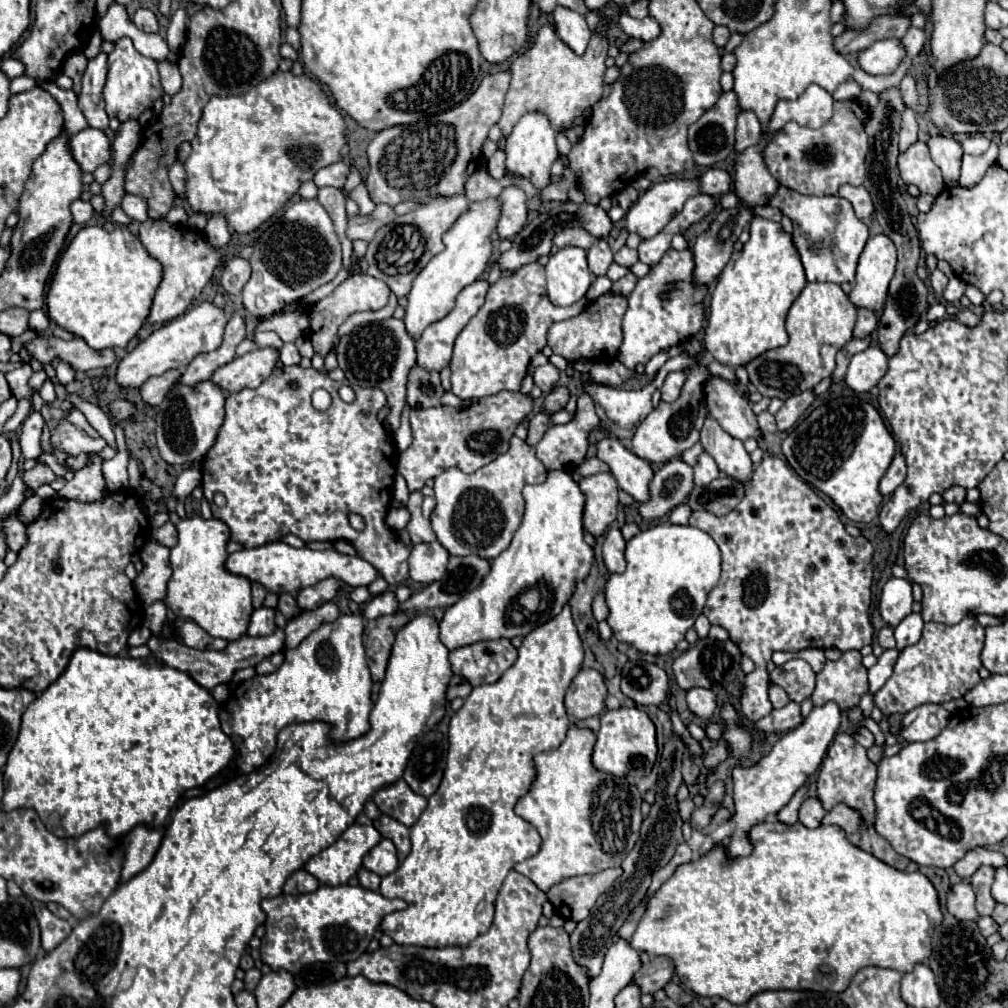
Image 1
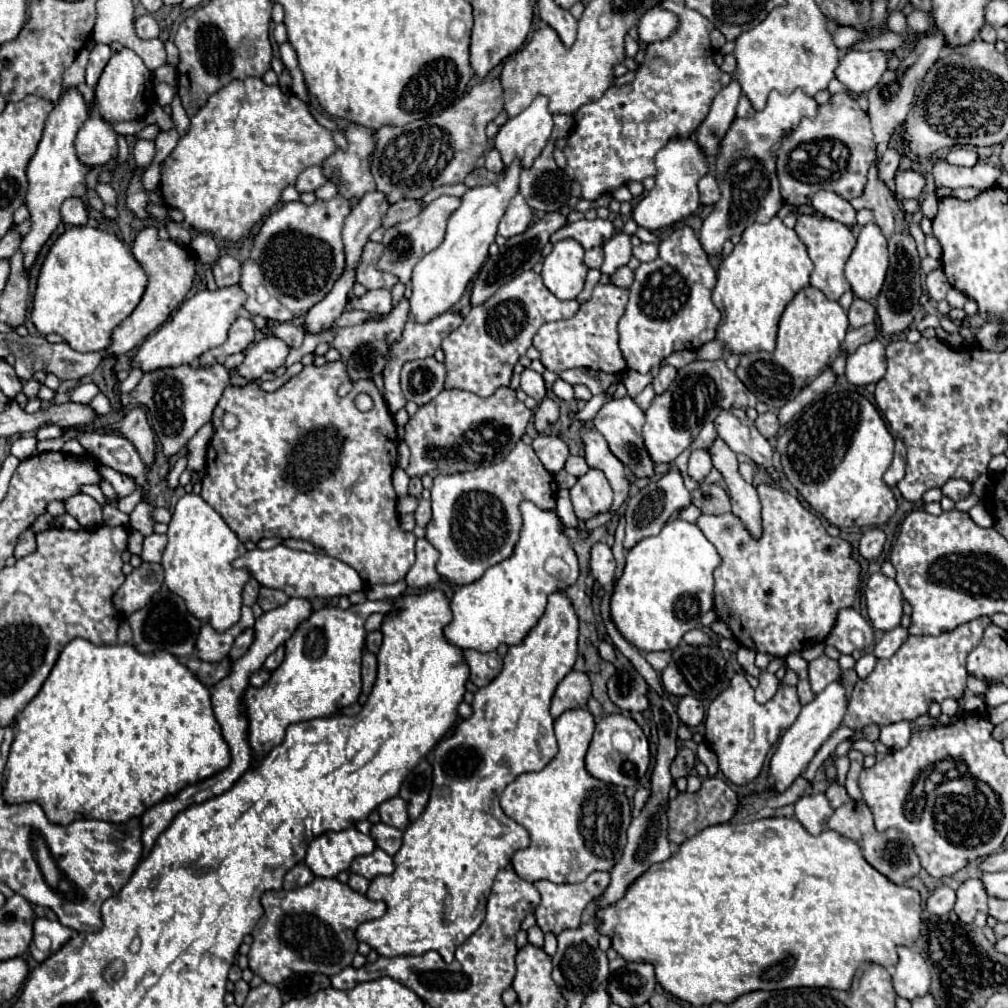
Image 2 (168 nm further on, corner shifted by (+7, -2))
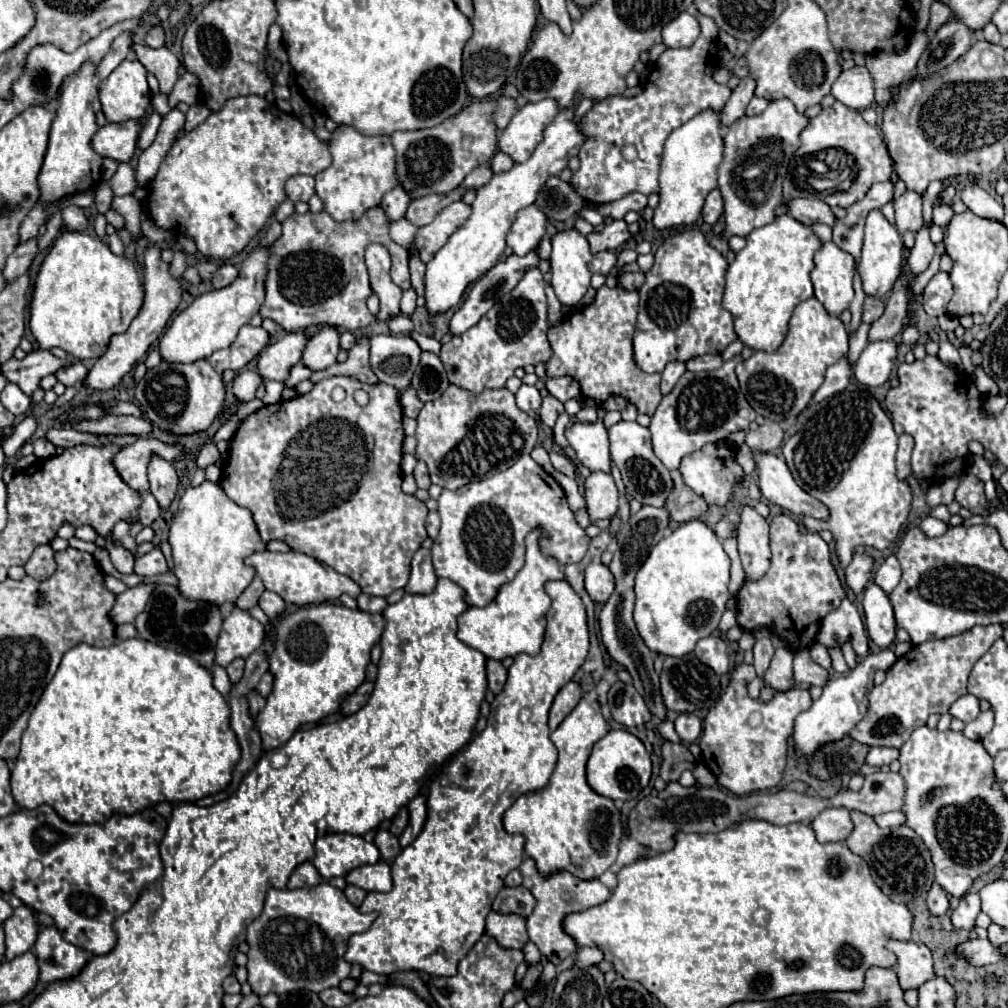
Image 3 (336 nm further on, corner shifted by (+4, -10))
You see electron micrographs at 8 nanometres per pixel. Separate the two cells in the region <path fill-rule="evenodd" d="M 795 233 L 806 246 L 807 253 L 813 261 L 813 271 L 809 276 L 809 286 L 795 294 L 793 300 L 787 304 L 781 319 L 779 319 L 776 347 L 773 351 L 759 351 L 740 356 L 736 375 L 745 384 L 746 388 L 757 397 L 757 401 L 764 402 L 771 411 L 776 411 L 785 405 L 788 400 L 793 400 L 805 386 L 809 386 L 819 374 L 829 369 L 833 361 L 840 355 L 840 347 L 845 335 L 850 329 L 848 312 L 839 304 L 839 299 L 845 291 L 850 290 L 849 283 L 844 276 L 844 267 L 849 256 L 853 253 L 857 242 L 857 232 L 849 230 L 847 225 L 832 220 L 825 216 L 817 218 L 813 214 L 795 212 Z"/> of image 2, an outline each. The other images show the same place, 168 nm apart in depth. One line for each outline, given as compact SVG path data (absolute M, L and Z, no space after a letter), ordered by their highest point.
M795 210L792 214L796 217L795 233L797 233L803 245L806 246L809 258L813 261L813 271L809 276L809 285L821 290L829 300L838 301L845 291L850 290L849 283L844 276L844 267L849 256L853 253L853 249L855 249L857 232L849 230L847 225L832 220L828 216L817 218L813 214L802 214L801 212L795 212Z
M809 285L795 294L781 315L774 350L742 354L736 375L753 392L757 401L764 402L771 411L776 411L831 367L840 355L848 329L848 312L839 301L829 300L821 290Z

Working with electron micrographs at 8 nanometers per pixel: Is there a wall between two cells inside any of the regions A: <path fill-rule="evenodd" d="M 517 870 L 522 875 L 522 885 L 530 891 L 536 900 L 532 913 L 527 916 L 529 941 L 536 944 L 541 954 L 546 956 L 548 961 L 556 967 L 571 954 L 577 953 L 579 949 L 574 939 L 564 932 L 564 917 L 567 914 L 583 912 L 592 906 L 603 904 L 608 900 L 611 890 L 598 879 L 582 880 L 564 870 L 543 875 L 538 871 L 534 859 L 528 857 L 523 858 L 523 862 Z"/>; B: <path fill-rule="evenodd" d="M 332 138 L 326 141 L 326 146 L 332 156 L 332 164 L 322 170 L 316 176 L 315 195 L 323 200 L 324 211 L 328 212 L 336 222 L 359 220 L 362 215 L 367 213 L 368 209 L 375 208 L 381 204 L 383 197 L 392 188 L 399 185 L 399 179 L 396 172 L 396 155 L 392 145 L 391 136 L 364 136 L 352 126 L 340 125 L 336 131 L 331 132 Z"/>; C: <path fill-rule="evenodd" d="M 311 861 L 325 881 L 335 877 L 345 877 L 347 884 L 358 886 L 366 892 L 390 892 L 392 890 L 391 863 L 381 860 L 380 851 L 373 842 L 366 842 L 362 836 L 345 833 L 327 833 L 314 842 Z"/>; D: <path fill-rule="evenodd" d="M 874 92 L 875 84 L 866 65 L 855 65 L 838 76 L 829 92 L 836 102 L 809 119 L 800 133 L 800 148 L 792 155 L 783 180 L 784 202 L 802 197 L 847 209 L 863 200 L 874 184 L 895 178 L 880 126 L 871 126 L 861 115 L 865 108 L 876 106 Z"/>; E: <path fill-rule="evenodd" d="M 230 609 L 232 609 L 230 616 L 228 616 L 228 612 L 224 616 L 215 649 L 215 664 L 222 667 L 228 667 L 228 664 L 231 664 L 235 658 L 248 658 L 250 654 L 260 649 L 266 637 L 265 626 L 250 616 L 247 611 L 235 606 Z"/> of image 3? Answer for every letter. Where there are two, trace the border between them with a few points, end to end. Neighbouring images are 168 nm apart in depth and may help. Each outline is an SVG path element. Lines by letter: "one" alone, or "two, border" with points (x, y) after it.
A: one
B: one
C: two, border (380, 860), (378, 859), (374, 863), (358, 865), (345, 877)
D: two, border (836, 101), (840, 101), (860, 111)
E: one

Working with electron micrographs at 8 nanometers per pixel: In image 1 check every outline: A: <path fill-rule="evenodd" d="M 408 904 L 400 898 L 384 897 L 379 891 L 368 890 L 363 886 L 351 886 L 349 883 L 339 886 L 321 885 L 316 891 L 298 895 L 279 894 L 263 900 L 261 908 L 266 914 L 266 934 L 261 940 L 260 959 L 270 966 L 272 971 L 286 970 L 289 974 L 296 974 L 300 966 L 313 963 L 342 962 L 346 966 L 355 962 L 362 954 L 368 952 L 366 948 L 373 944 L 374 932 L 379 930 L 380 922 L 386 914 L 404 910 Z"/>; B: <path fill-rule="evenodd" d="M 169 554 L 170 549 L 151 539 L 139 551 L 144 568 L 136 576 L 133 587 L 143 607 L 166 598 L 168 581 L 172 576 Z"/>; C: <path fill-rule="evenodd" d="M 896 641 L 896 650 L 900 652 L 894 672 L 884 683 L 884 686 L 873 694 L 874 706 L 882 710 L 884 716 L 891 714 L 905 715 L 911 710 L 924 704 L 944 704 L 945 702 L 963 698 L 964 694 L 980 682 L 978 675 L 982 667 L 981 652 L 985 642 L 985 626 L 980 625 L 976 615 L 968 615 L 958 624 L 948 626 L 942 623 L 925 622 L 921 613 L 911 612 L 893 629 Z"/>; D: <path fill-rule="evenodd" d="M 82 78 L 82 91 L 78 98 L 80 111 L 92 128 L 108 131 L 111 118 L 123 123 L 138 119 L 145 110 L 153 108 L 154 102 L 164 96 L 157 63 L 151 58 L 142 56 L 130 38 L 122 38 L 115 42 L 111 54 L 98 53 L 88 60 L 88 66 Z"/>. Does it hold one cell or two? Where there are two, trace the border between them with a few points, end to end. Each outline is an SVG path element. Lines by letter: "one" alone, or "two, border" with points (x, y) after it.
A: one
B: one
C: two, border (924, 623), (917, 642), (906, 646), (900, 652)
D: two, border (109, 54), (107, 56), (107, 71), (102, 88), (102, 97), (105, 113), (110, 118)

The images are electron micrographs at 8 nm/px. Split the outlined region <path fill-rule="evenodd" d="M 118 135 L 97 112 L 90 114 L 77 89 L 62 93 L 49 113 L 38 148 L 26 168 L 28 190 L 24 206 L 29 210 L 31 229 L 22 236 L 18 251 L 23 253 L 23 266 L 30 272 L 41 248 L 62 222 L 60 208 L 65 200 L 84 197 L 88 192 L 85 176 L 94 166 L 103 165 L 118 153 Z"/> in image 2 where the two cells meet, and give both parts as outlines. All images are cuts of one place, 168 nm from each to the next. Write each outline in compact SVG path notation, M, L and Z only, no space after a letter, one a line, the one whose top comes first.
M77 89L62 93L61 99L55 103L47 117L38 148L27 165L28 190L24 206L29 210L31 229L28 234L22 236L18 249L23 253L23 266L27 273L35 264L41 248L62 222L60 208L63 202L68 198L84 197L88 192L85 176L90 169L80 162L74 142L77 131L89 115L87 103Z
M91 113L77 131L74 142L80 162L89 169L106 164L118 153L118 137L99 113Z

